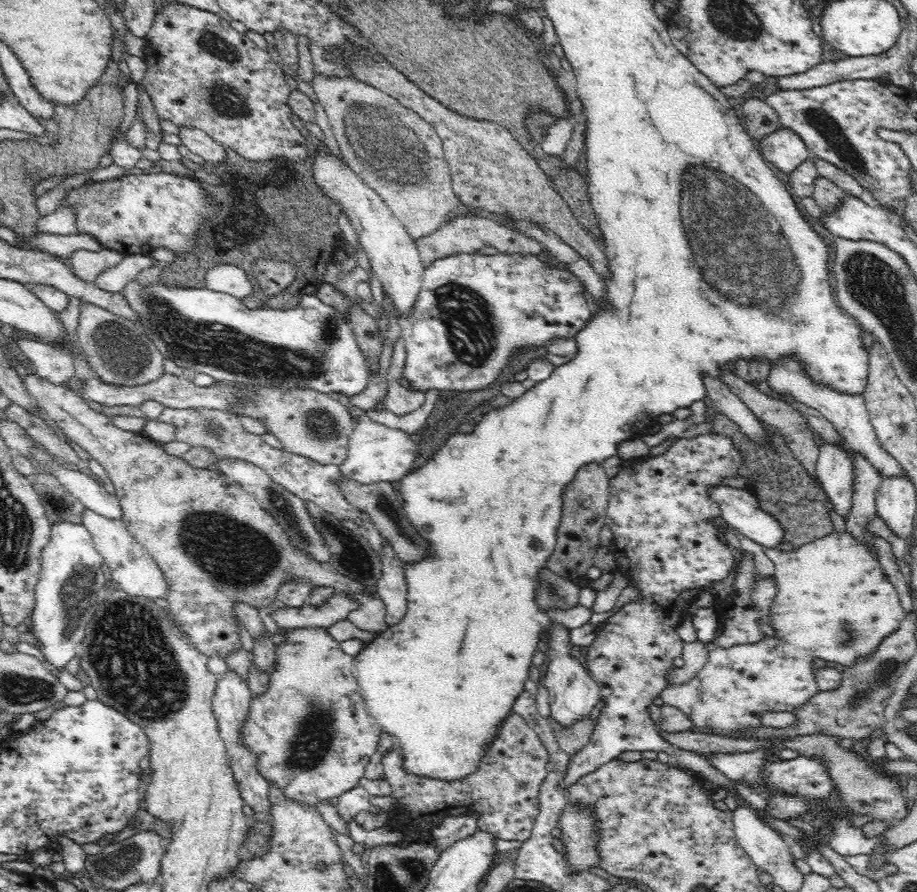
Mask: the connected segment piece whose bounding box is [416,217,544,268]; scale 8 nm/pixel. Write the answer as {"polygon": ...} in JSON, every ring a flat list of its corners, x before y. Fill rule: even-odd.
{"polygon":[[458,217,454,222,449,222,448,218,448,222,435,230,434,234,418,239,416,245,424,268,430,267,437,260,455,256,457,253,476,252,479,248,494,248,507,253,532,253,534,256,542,256,544,252,542,245,534,239,484,217]]}

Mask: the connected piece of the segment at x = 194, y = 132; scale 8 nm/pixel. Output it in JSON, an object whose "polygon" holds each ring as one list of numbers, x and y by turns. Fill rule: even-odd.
{"polygon":[[184,126,179,127,178,135,183,145,186,146,190,152,202,156,206,163,220,163,227,159,226,151,224,151,222,145,203,130]]}

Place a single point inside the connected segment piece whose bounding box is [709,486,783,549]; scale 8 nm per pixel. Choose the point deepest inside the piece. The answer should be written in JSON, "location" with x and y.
{"location":[739,508]}

